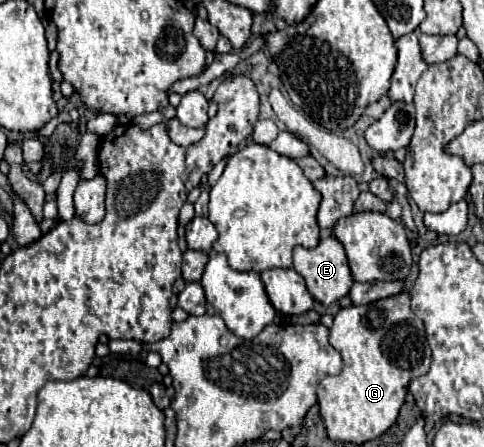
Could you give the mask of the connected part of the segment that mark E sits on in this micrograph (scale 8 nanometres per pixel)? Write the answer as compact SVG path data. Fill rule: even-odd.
M326 234L320 240L320 244L316 248L312 248L312 250L296 246L294 248L294 270L306 280L306 286L308 286L308 292L312 294L312 298L318 300L324 306L336 304L340 298L344 298L350 292L350 288L354 284L354 278L350 274L350 266L348 266L344 248L330 234Z

